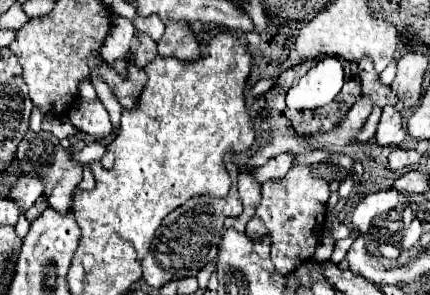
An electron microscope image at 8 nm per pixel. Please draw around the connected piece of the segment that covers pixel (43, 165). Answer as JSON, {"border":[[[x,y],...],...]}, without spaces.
{"border":[[[28,130],[28,134],[18,144],[16,156],[18,164],[22,164],[22,174],[42,174],[40,180],[44,184],[44,198],[58,214],[66,214],[70,210],[70,196],[82,180],[82,168],[72,162],[72,156],[60,146],[58,138],[54,138],[50,132]]]}

